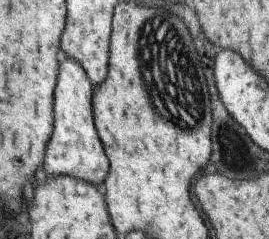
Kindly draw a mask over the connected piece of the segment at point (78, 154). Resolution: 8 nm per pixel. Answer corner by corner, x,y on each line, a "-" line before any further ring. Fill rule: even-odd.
63,51
57,53
57,81
55,81
55,89
53,89
53,129
51,129
51,137
45,145
45,157
43,157
43,173
47,177
59,177
59,175
69,175
75,177
79,181
91,181
91,185
101,187
107,171
109,171
109,163
105,159
102,143
97,137
92,117
92,92
93,86
87,74
75,59
67,57

